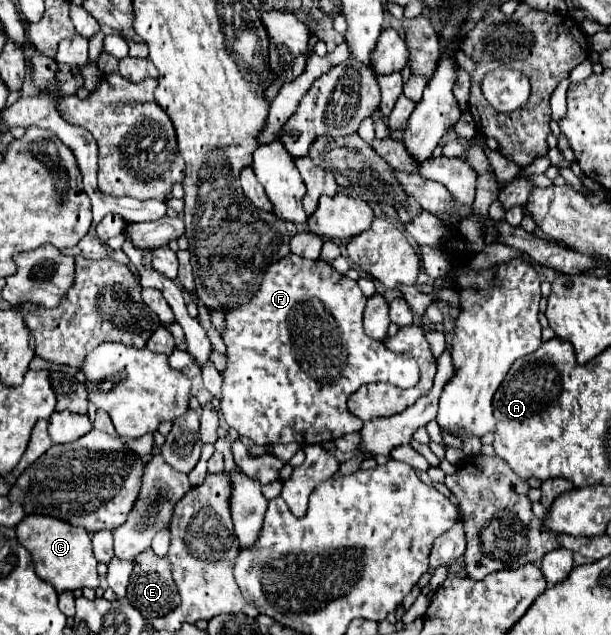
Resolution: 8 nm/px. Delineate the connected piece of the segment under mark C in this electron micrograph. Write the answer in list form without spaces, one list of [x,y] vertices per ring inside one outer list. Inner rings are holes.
[[[30,514],[18,526],[18,542],[30,550],[36,566],[36,574],[54,586],[60,594],[64,590],[78,590],[78,588],[98,588],[98,572],[96,572],[96,558],[90,544],[90,534],[84,528],[68,526],[68,522],[60,522],[56,518]]]

